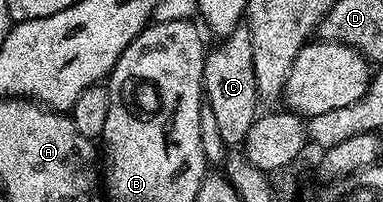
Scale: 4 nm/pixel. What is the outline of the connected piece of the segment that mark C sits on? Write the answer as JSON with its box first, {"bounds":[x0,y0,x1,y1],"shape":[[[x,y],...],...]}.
{"bounds":[202,27,260,147],"shape":[[[246,27],[233,29],[217,42],[218,46],[205,54],[202,91],[204,104],[212,107],[212,116],[220,131],[220,139],[228,147],[238,147],[245,142],[254,118],[259,116],[260,98],[256,87],[256,73],[252,67],[252,39]]]}

